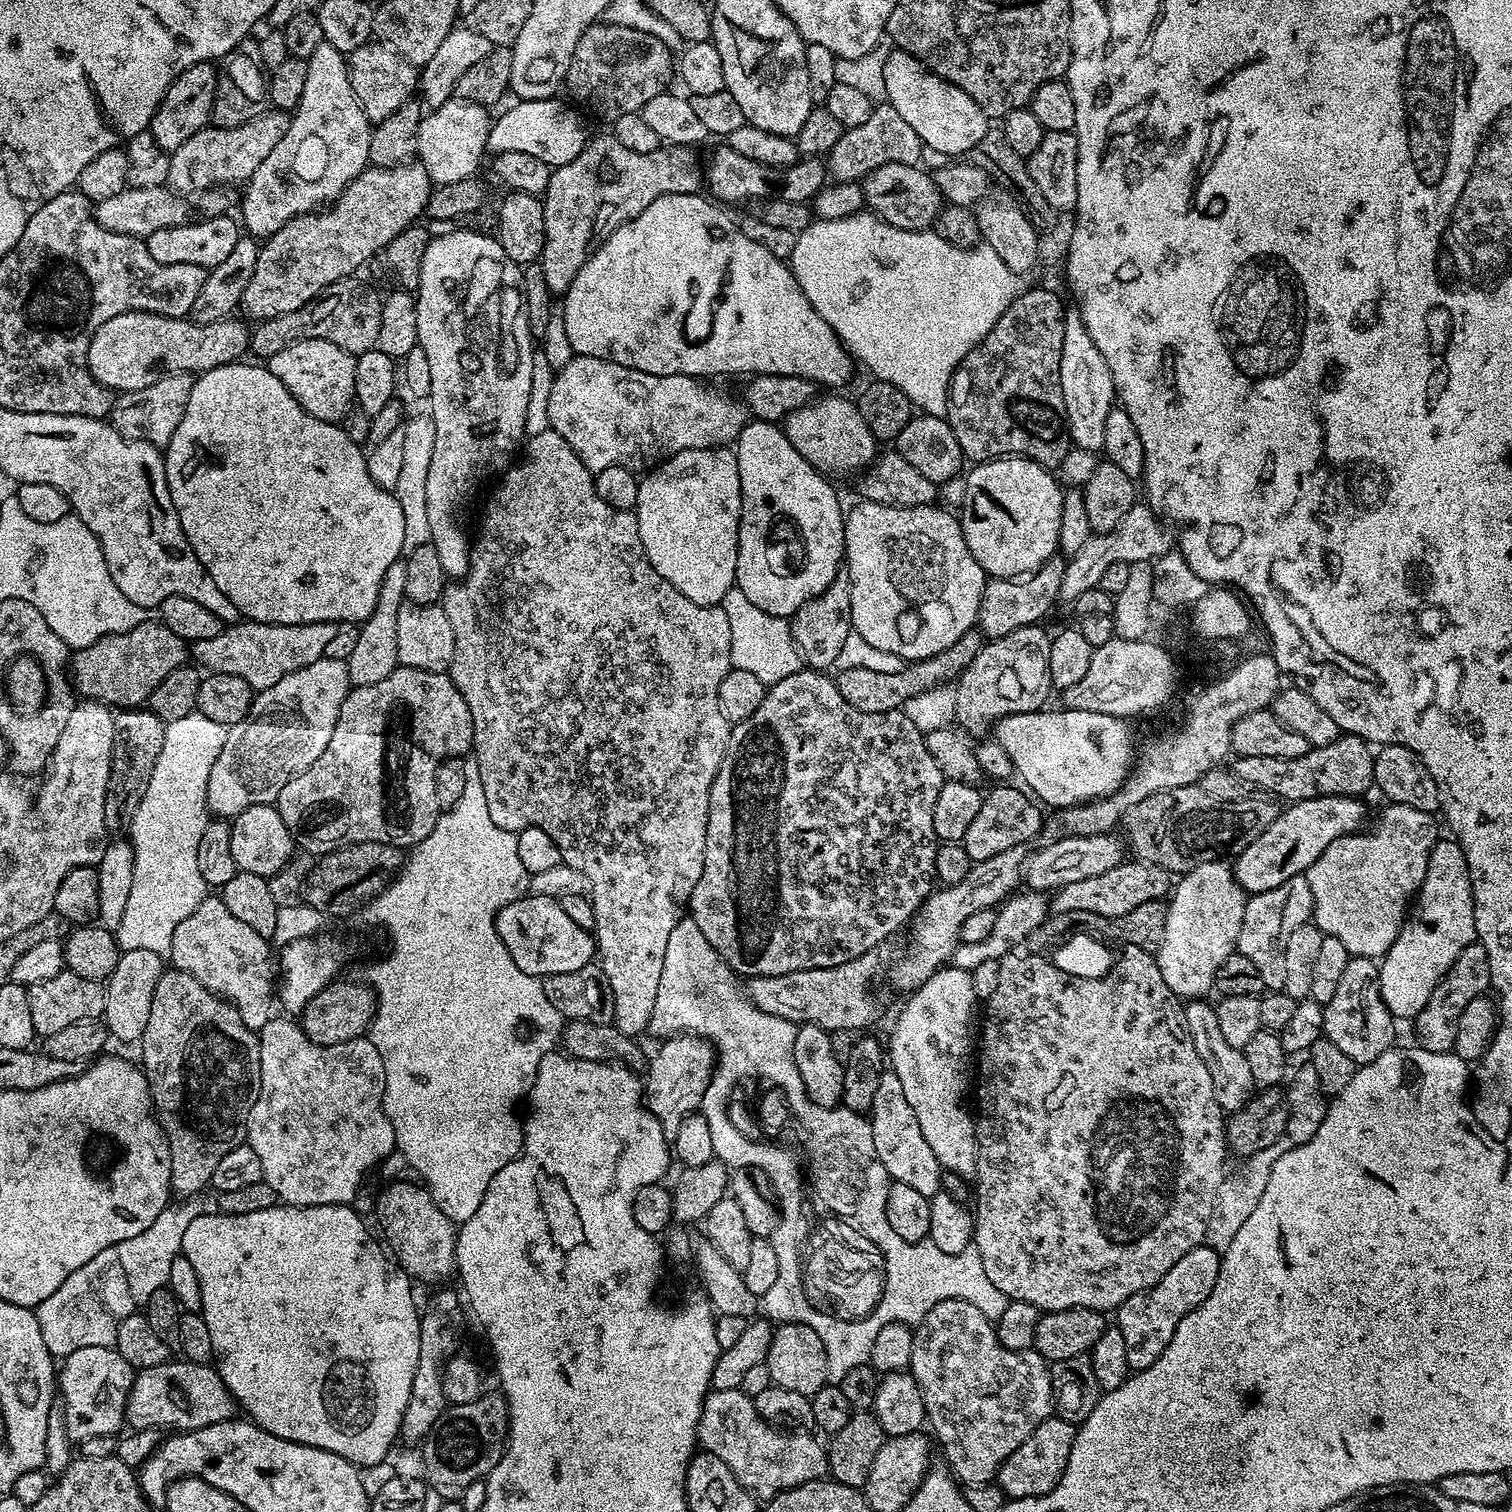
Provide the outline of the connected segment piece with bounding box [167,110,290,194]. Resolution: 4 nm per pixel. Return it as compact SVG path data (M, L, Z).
M269 111L253 115L242 126L226 129L209 126L198 130L198 134L190 134L190 138L169 155L167 187L177 194L199 194L217 186L228 186L224 184L236 184L239 180L247 182L288 129L290 116L287 111Z

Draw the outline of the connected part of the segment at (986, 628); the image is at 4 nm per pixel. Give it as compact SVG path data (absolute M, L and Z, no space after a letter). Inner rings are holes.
M1057 554L1051 556L1041 568L1023 578L989 579L982 590L982 602L976 615L979 631L988 640L997 640L1022 626L1040 624L1043 616L1058 602L1066 568L1065 557Z

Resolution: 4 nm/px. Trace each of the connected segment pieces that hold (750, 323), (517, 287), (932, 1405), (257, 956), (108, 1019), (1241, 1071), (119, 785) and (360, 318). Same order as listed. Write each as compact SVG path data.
M687 192L686 194L666 194L662 198L658 198L654 202L650 202L650 206L646 206L646 210L642 210L642 214L638 214L632 220L626 221L621 228L617 228L612 235L607 236L603 242L588 257L588 261L582 266L582 270L578 270L578 274L574 278L574 282L568 287L567 292L562 296L562 319L566 326L566 338L570 338L570 346L573 353L578 356L597 356L603 360L612 359L615 364L621 364L627 368L634 370L642 370L646 374L654 374L655 376L691 376L693 378L705 378L704 376L736 376L739 372L748 372L747 374L755 374L757 376L801 376L812 381L817 386L823 386L828 390L840 390L840 387L847 382L852 376L853 357L850 355L845 343L836 335L836 332L828 323L822 319L814 310L814 306L810 306L810 302L806 298L806 294L802 294L802 290L798 286L796 276L792 272L791 267L785 261L779 260L774 254L770 254L770 250L758 246L758 242L753 242L751 238L746 238L746 234L742 234L739 223L735 219L731 220L727 216L725 209L719 203L713 202L711 199L703 200L703 195Z
M457 230L444 232L441 236L433 235L424 248L420 259L420 286L415 289L416 309L418 310L418 346L426 350L426 358L430 358L430 394L427 399L432 403L430 415L434 422L434 454L430 458L430 474L426 474L426 511L430 517L431 544L438 550L438 559L442 561L442 570L446 570L449 578L463 577L468 571L470 555L470 536L464 533L464 511L480 484L480 479L491 470L492 464L509 463L508 455L521 447L525 439L524 423L528 420L528 407L532 404L532 379L536 376L536 368L532 365L532 343L534 337L528 331L528 315L524 301L524 268L506 258L506 250L502 250L499 239L495 235Z
M942 1300L938 1302L931 1310L926 1314L926 1318L920 1321L919 1324L915 1325L913 1334L912 1334L912 1341L914 1342L914 1350L912 1351L912 1362L910 1365L910 1371L912 1376L918 1382L918 1386L922 1390L922 1398L924 1399L924 1405L926 1406L926 1414L928 1415L927 1423L930 1425L932 1424L932 1432L931 1435L934 1437L936 1435L935 1443L938 1445L940 1443L940 1448L944 1451L944 1456L948 1461L946 1461L947 1467L950 1469L953 1476L956 1477L957 1481L960 1481L963 1485L966 1486L975 1486L978 1484L991 1484L996 1479L996 1473L1000 1470L1000 1465L1003 1464L1006 1458L1010 1458L1010 1454L1014 1454L1014 1450L1018 1450L1018 1446L1022 1446L1022 1442L1026 1442L1026 1438L1030 1438L1030 1434L1032 1431L1037 1428L1038 1425L1041 1424L1044 1420L1049 1419L1053 1415L1054 1412L1054 1401L1052 1398L1052 1370L1050 1364L1047 1360L1039 1355L1039 1353L1035 1350L1028 1350L1028 1351L1016 1351L1014 1349L1007 1349L1006 1346L999 1341L999 1338L996 1334L996 1329L994 1327L993 1321L989 1320L985 1317L981 1310L978 1310L977 1306L971 1305L970 1302L962 1301L962 1300Z
M205 895L197 906L174 930L170 960L175 967L198 978L215 996L233 1004L243 1024L253 1031L271 1019L276 994L276 968L267 937L239 921L226 909L219 895Z
M154 950L121 951L118 966L114 966L104 984L106 1010L102 1023L113 1041L121 1040L128 1044L131 1040L133 1043L142 1038L146 1022L150 1018L150 1002L154 1002L154 986L158 986L158 978L162 978L165 970L165 957L154 954Z
M1192 998L1183 1005L1184 1027L1187 1028L1194 1046L1198 1050L1198 1058L1202 1058L1202 1062L1206 1062L1206 1070L1210 1070L1210 1082L1214 1082L1214 1098L1218 1098L1218 1106L1223 1108L1225 1113L1231 1114L1237 1112L1242 1106L1246 1106L1246 1102L1252 1099L1257 1091L1257 1086L1254 1082L1254 1074L1250 1074L1250 1065L1246 1063L1243 1051L1230 1046L1230 1042L1226 1042L1215 1007L1211 1003L1208 1005L1208 1002L1204 998Z
M147 706L125 708L114 715L114 746L110 762L110 782L104 803L104 819L115 822L131 817L138 802L142 802L142 794L146 794L146 786L150 786L150 774L154 774L154 762L158 762L158 754L162 754L164 741L164 721Z
M356 278L331 284L328 291L317 296L311 304L290 310L290 314L270 316L259 321L250 332L251 355L267 358L284 345L299 340L334 342L334 346L353 354L373 351L377 347L376 339L380 329L381 303L381 297L376 297L366 285L359 284Z

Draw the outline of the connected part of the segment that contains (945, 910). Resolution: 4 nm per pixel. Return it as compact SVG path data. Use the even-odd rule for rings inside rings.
M1023 847L1004 850L994 858L973 863L962 878L962 882L940 886L920 905L920 911L911 921L912 960L900 960L892 972L892 984L903 994L911 993L940 971L951 961L958 944L962 922L974 914L974 910L995 909L1001 902L1008 900L1021 887L1022 873L1026 863L1026 852Z

